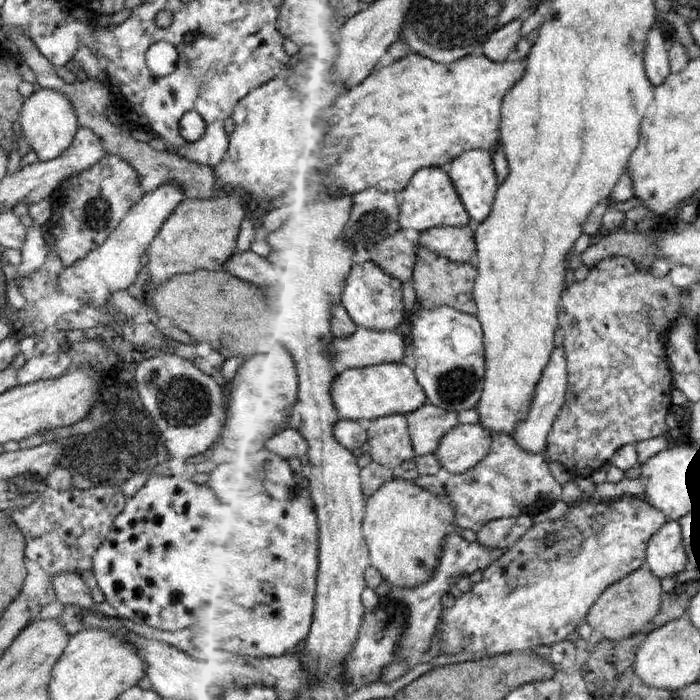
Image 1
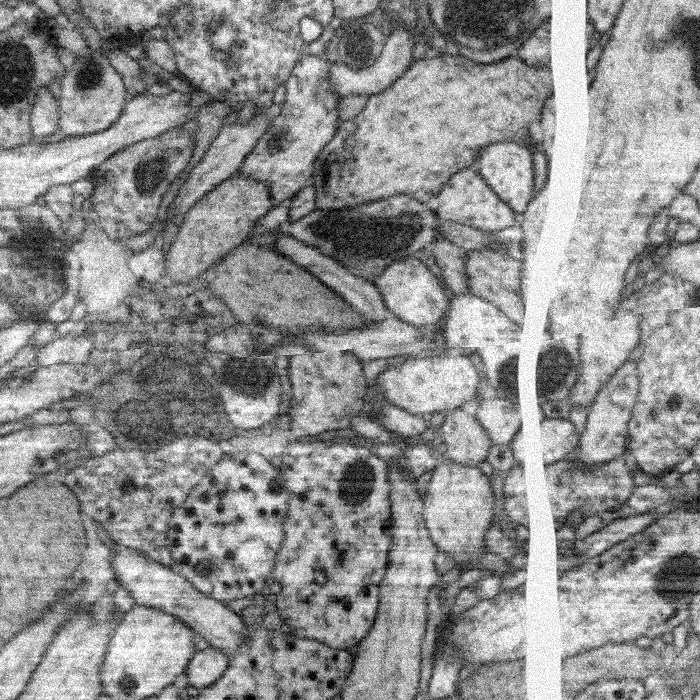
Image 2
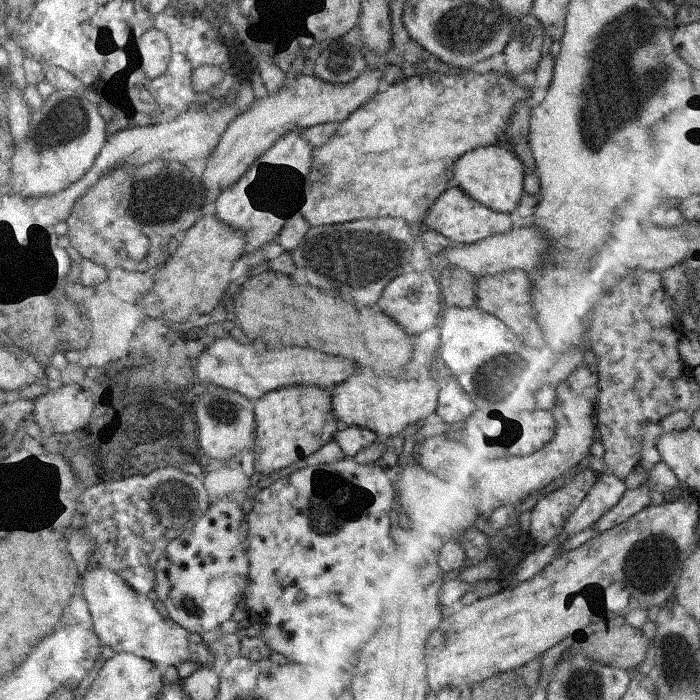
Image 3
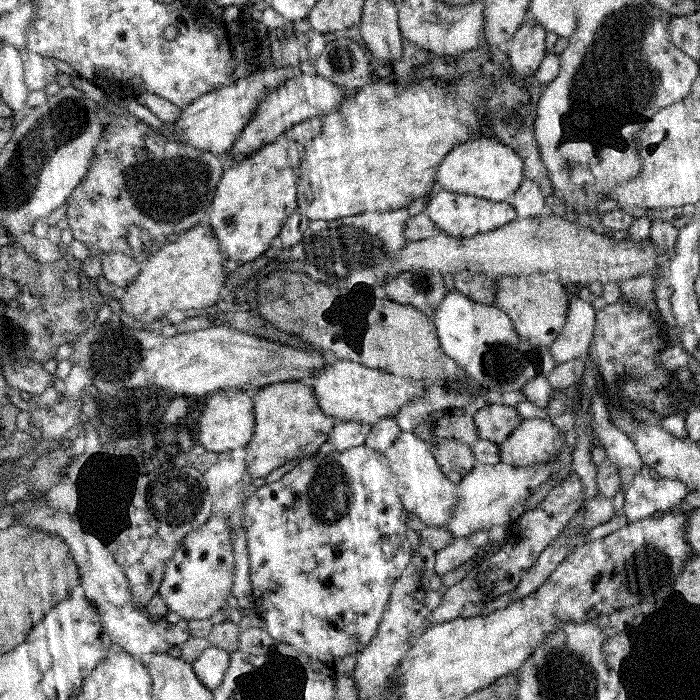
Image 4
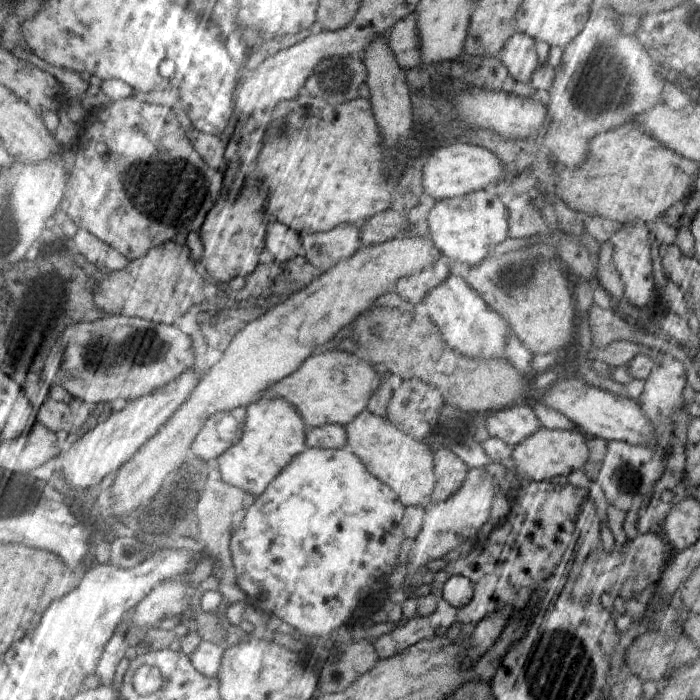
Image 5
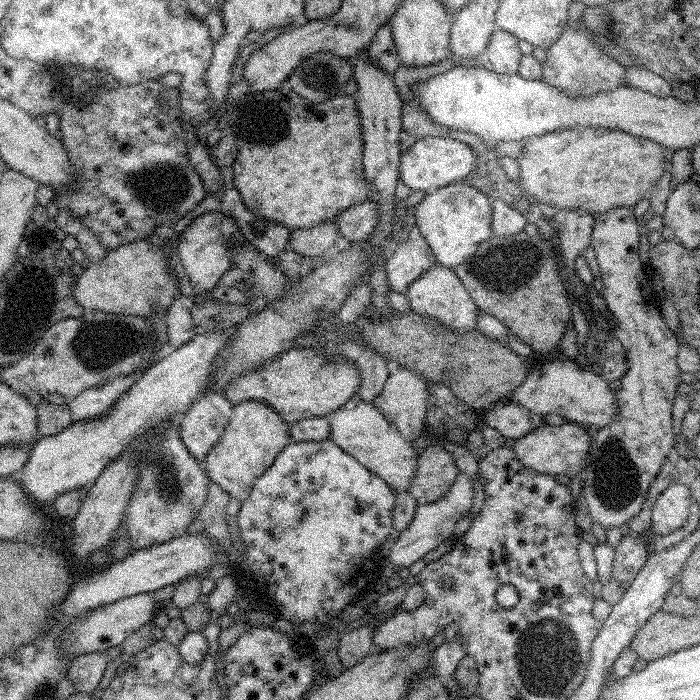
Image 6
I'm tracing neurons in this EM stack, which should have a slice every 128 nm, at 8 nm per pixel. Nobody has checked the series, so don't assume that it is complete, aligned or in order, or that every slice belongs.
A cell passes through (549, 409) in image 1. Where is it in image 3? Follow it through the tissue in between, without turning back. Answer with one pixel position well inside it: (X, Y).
(509, 481)

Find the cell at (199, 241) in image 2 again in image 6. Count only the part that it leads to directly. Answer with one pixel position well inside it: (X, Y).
(132, 280)

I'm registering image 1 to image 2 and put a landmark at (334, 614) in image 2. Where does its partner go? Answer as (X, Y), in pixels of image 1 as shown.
(268, 624)

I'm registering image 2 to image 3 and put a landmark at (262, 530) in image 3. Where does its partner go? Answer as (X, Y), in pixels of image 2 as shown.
(283, 500)

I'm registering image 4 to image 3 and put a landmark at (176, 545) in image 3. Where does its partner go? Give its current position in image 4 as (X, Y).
(181, 537)

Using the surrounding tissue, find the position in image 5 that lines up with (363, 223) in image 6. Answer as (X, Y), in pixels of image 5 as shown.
(374, 231)

